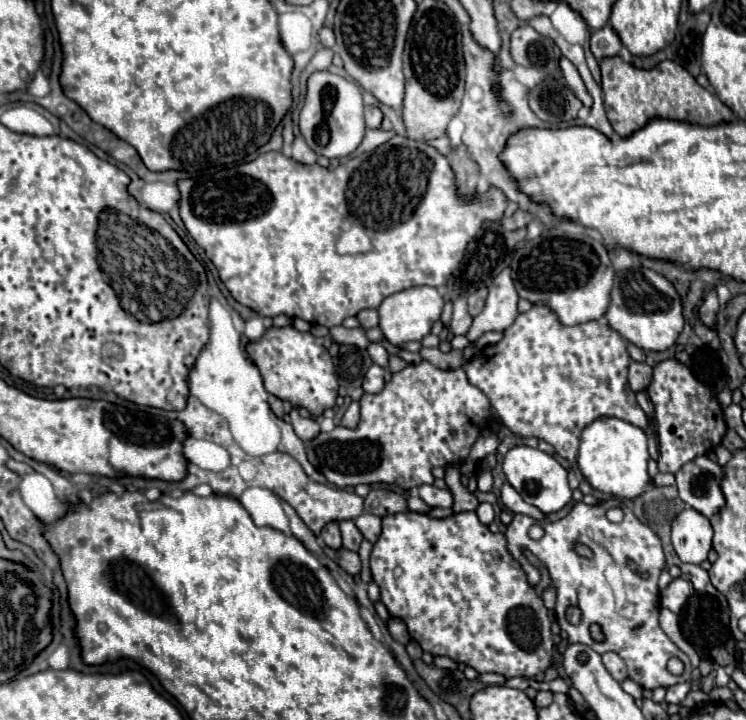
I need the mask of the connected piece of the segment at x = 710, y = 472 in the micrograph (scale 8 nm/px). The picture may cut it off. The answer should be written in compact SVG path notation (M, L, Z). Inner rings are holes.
M698 455L676 473L680 499L702 515L714 517L724 509L726 503L722 493L722 477L724 467L716 459Z

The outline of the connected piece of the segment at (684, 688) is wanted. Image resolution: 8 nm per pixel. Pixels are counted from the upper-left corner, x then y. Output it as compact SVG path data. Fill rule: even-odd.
M686 681L686 683L678 683L678 685L668 687L666 701L668 701L668 703L682 703L682 701L684 701L684 697L688 695L690 687L692 687L692 683L690 683L690 681Z

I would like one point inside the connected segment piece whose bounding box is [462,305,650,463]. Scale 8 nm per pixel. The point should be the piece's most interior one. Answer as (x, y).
(545, 380)

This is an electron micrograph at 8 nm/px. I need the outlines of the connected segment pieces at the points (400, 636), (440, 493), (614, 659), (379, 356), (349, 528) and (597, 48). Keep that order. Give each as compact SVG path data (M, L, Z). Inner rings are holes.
M390 617L390 621L388 621L388 631L390 631L390 635L392 635L396 641L400 641L402 645L408 643L408 631L406 631L402 619Z
M434 485L418 487L418 495L430 507L452 507L452 503L454 503L450 489L438 489Z
M604 653L602 659L604 659L606 669L610 671L610 675L612 675L616 681L622 683L622 681L628 677L626 667L624 667L624 661L620 659L620 655L616 655L616 653Z
M372 343L372 345L368 347L368 353L370 353L370 357L372 357L372 361L374 361L376 365L388 367L388 351L384 349L384 345Z
M346 519L340 523L340 531L342 531L342 545L350 551L358 551L360 543L362 543L362 533L358 531L358 527L354 525L354 521Z
M606 25L606 27L602 27L602 29L592 33L590 49L592 49L594 57L598 61L602 61L606 57L616 57L620 53L620 49L622 49L622 43L620 43L618 35L614 33L614 29Z

